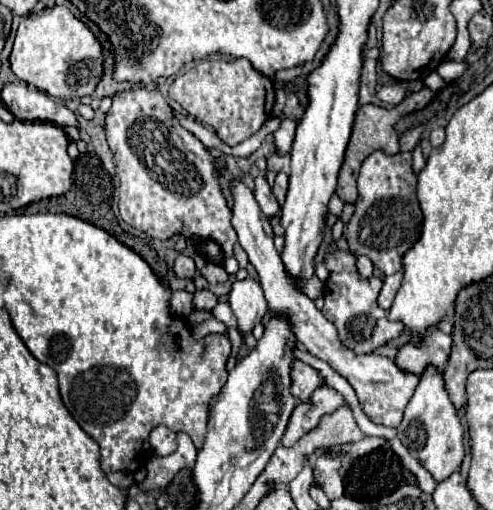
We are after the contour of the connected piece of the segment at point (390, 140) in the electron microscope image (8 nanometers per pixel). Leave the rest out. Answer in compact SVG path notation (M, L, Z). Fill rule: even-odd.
M425 87L419 93L409 93L393 109L385 109L385 107L377 107L377 105L363 105L363 107L357 109L353 133L351 133L351 139L349 139L349 145L347 145L347 151L345 151L345 161L343 161L343 167L341 167L341 173L339 173L339 185L337 185L337 195L345 203L355 203L355 199L357 199L357 185L355 185L355 181L357 181L357 171L359 171L363 159L369 157L375 151L383 151L387 155L399 153L399 137L395 135L395 123L399 121L399 117L403 117L403 115L407 115L411 111L423 109L425 105L429 105L431 99L433 99L433 91Z

